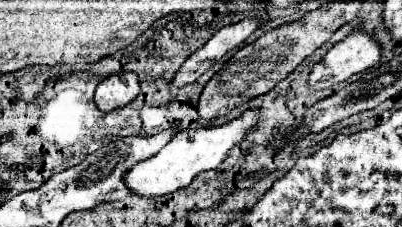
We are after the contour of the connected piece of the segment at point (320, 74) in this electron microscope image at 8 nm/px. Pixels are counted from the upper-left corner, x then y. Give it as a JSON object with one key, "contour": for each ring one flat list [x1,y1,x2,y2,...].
{"contour":[[355,30,345,40,337,42,315,64,309,74,309,86,315,90,331,88,333,84,349,80,353,74,377,66,381,54,383,48,371,34,365,30]]}

